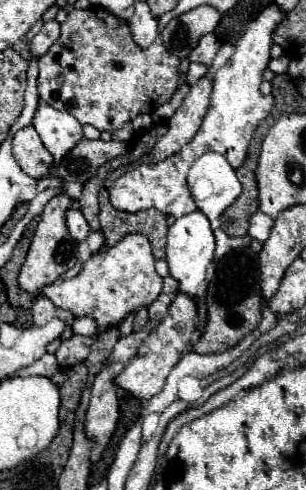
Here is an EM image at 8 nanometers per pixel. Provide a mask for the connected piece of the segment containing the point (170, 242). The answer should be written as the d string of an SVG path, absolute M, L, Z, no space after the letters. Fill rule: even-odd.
M195 210L175 220L175 224L169 228L169 234L167 234L165 258L169 264L169 276L179 282L177 292L195 296L199 284L205 280L207 266L213 260L213 252L215 252L215 238L213 238L213 232L209 228L209 220L205 214Z

